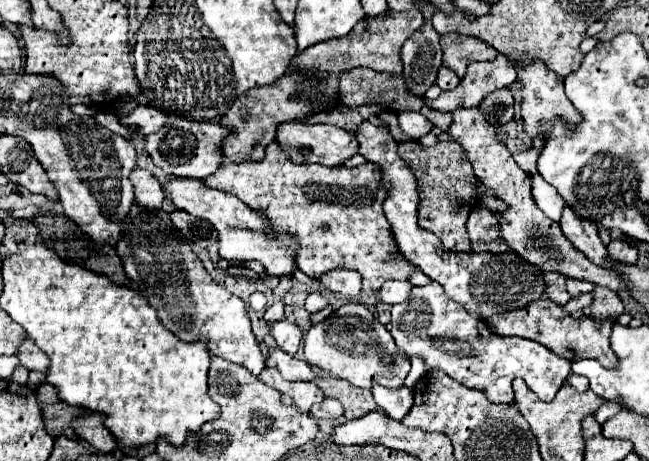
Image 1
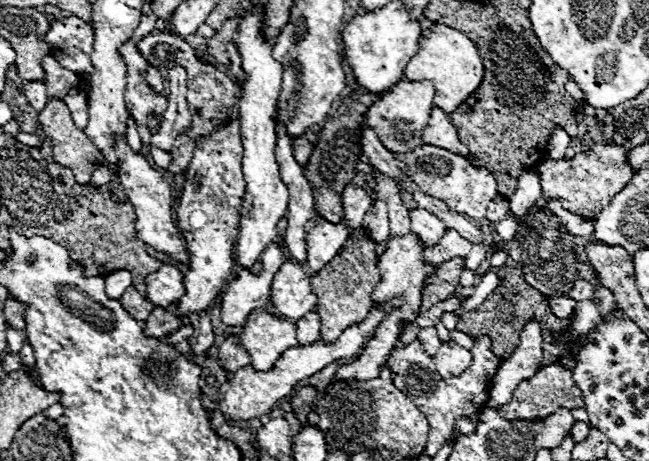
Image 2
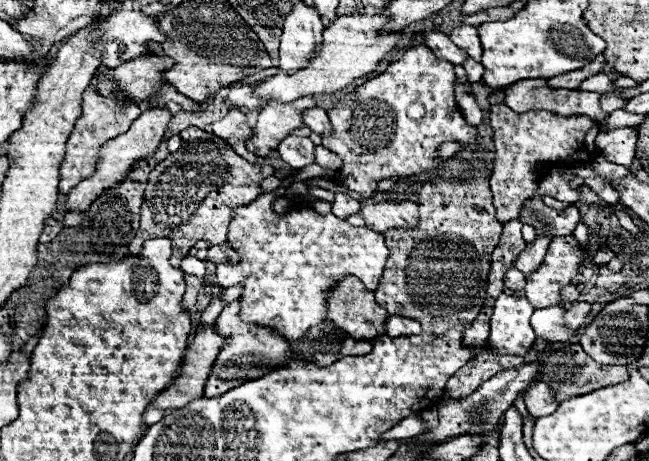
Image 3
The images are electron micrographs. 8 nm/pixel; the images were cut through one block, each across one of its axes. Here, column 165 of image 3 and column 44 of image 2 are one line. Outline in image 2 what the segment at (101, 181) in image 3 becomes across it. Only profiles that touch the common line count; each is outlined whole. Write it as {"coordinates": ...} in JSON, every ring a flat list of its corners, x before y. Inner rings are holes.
{"coordinates":[[52,98,46,104,46,108,38,114,38,122,40,122,42,132,46,134,50,146,52,146,52,158,54,158,54,162,58,162,64,168,70,168,74,172,74,178,76,178,78,184,88,184,90,178,92,178,92,172,102,166,102,160,100,160,102,154,88,140,88,136,74,126,70,110,66,108,66,104,62,100,58,100,58,98]]}

